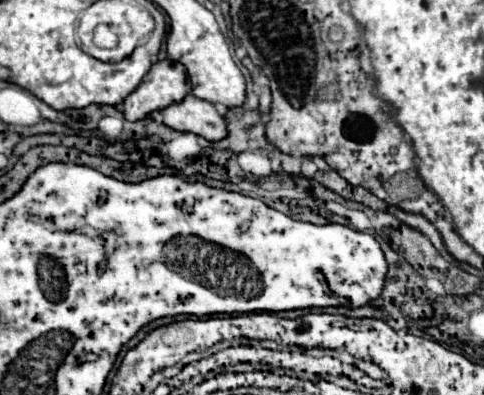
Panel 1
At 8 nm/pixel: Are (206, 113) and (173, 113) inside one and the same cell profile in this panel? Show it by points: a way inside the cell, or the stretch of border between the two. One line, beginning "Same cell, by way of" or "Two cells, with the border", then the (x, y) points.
Same cell, by way of (190, 120)

